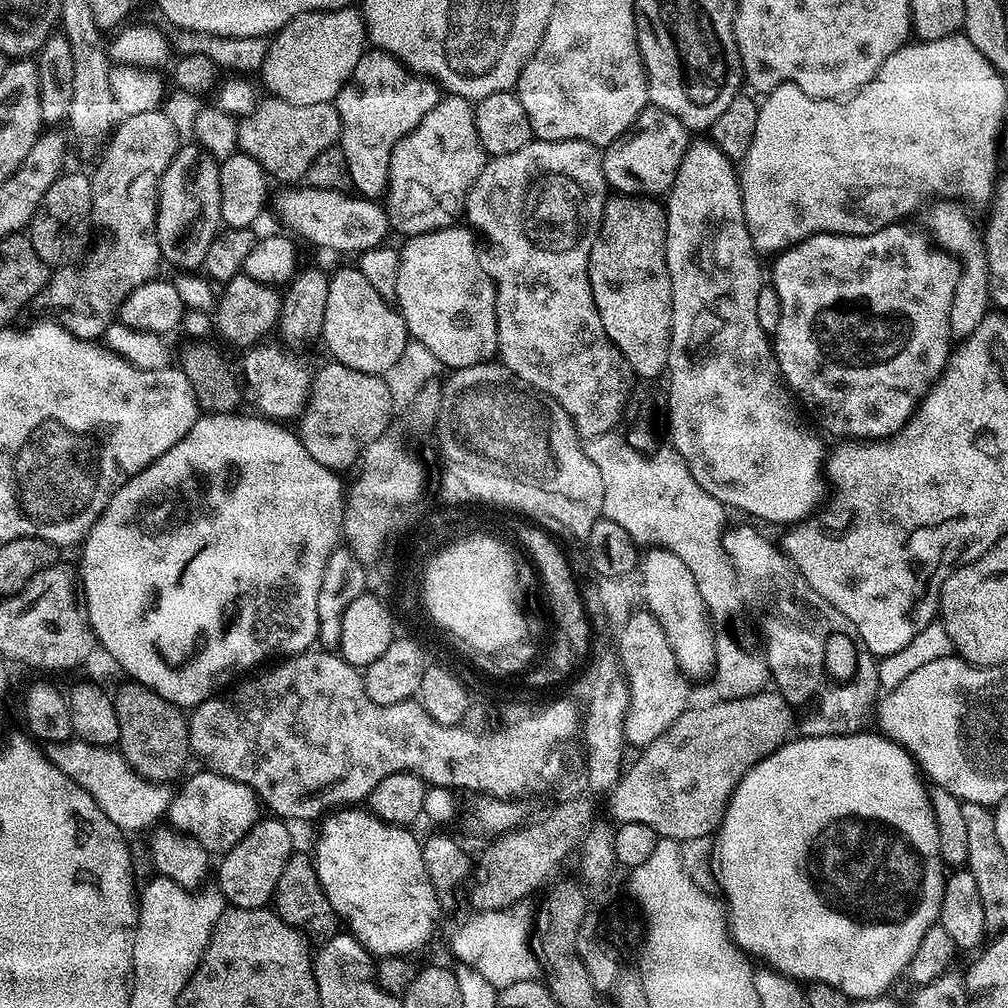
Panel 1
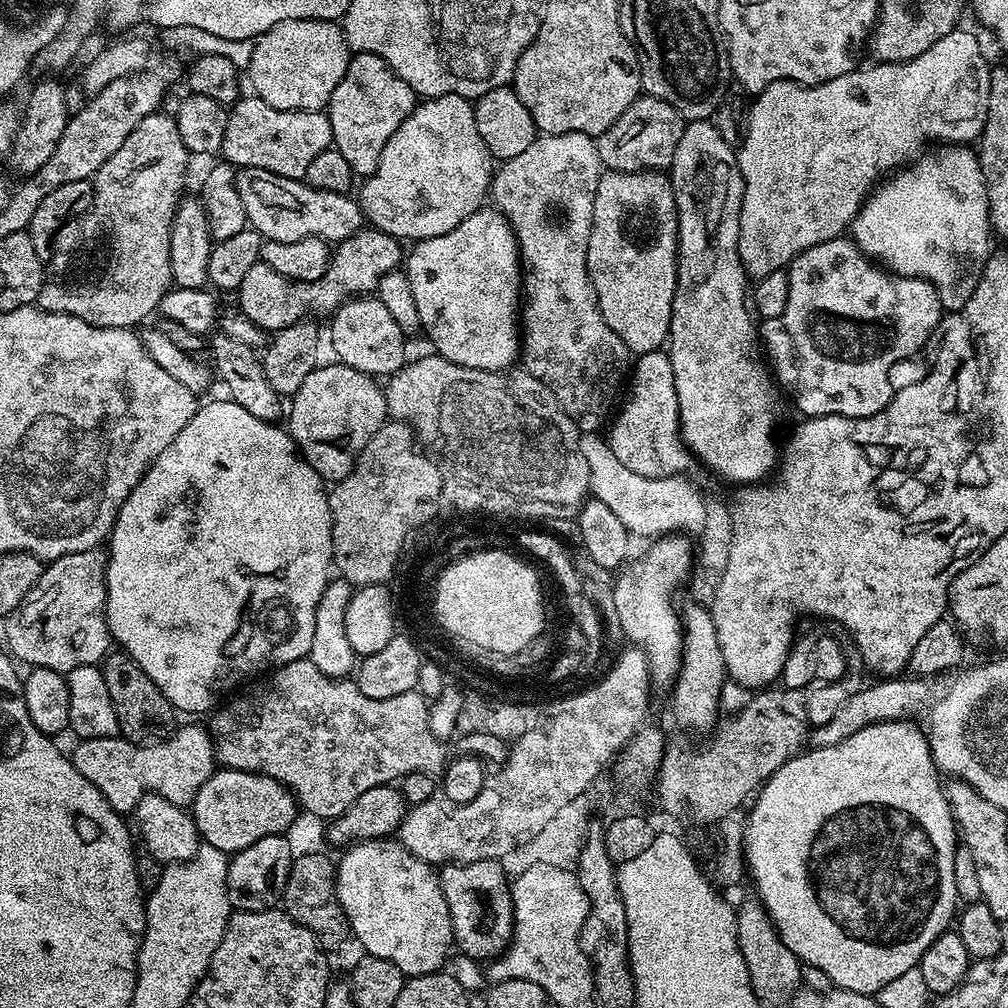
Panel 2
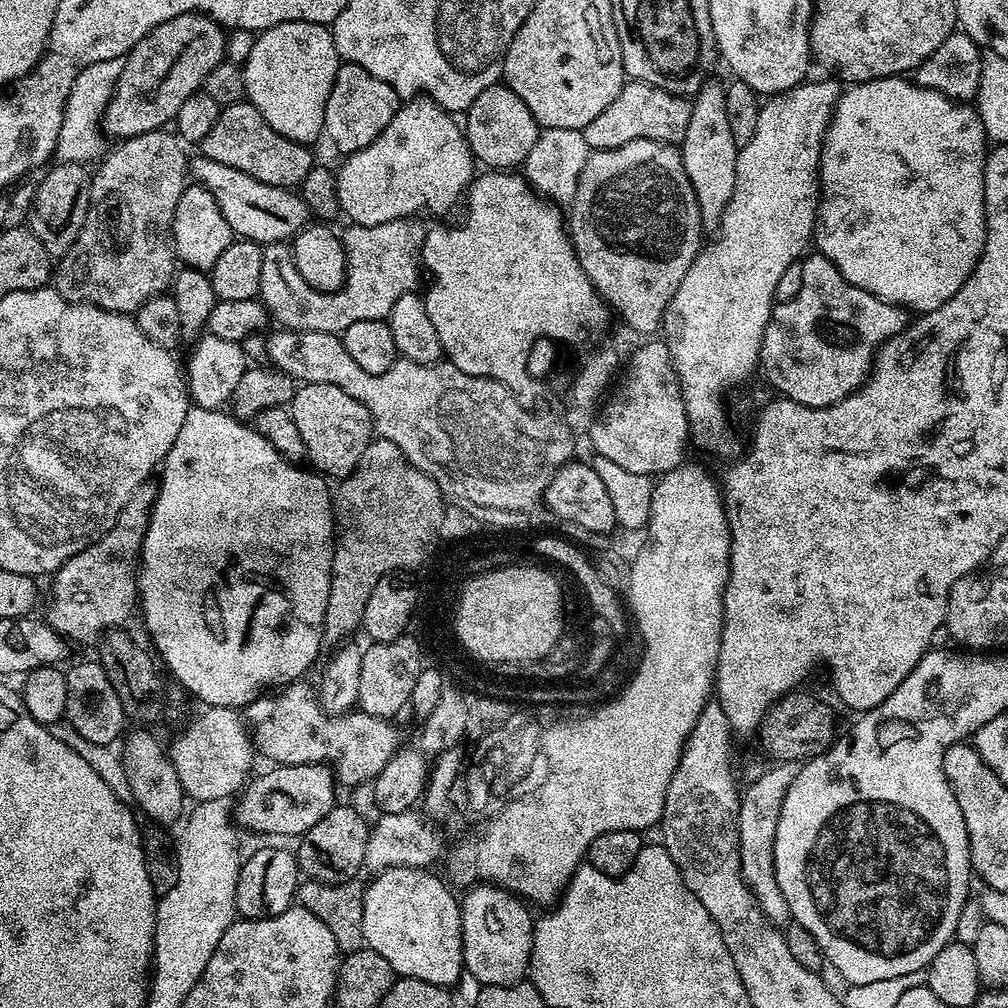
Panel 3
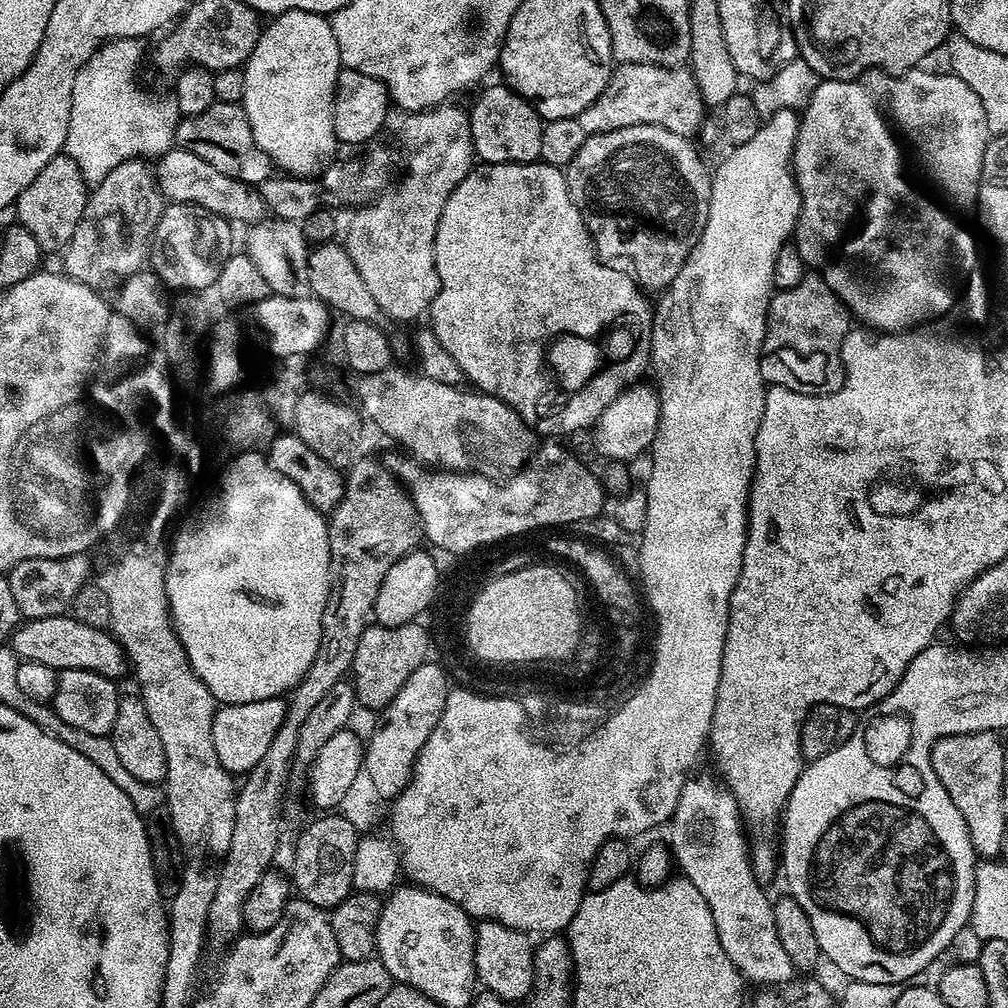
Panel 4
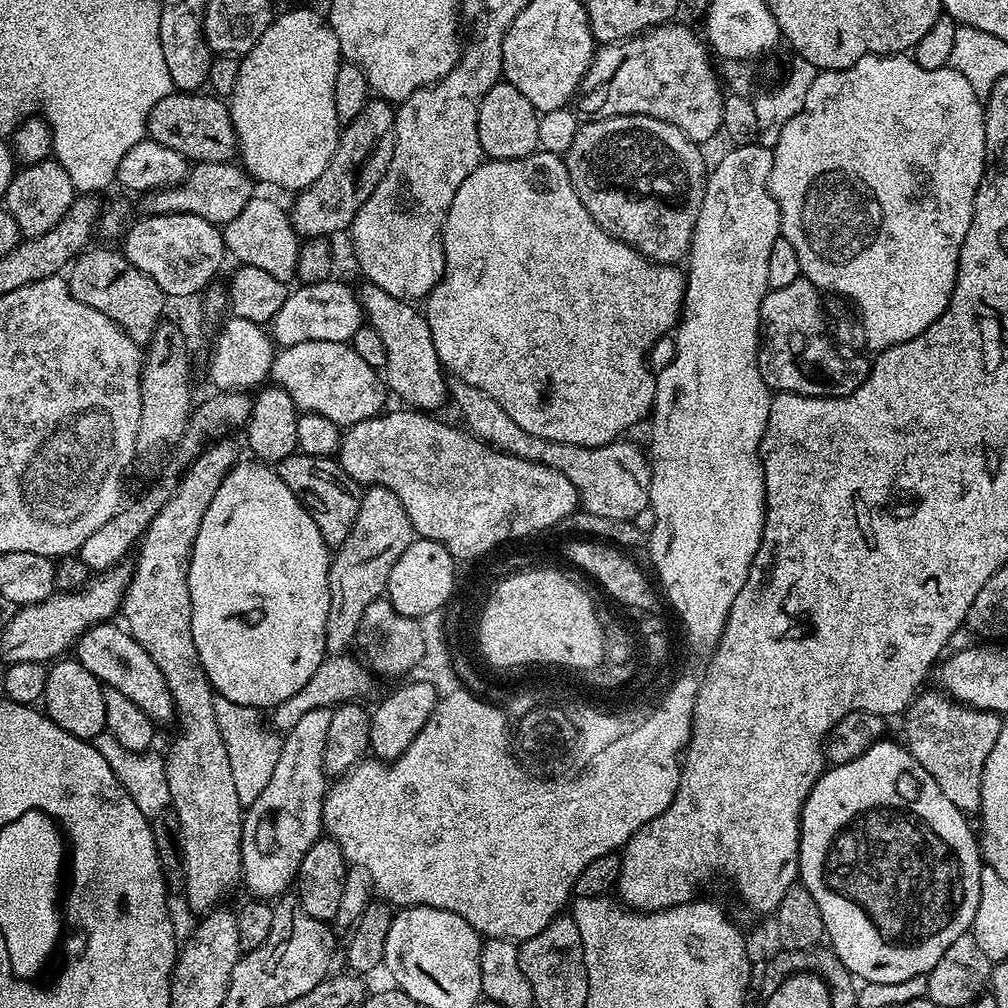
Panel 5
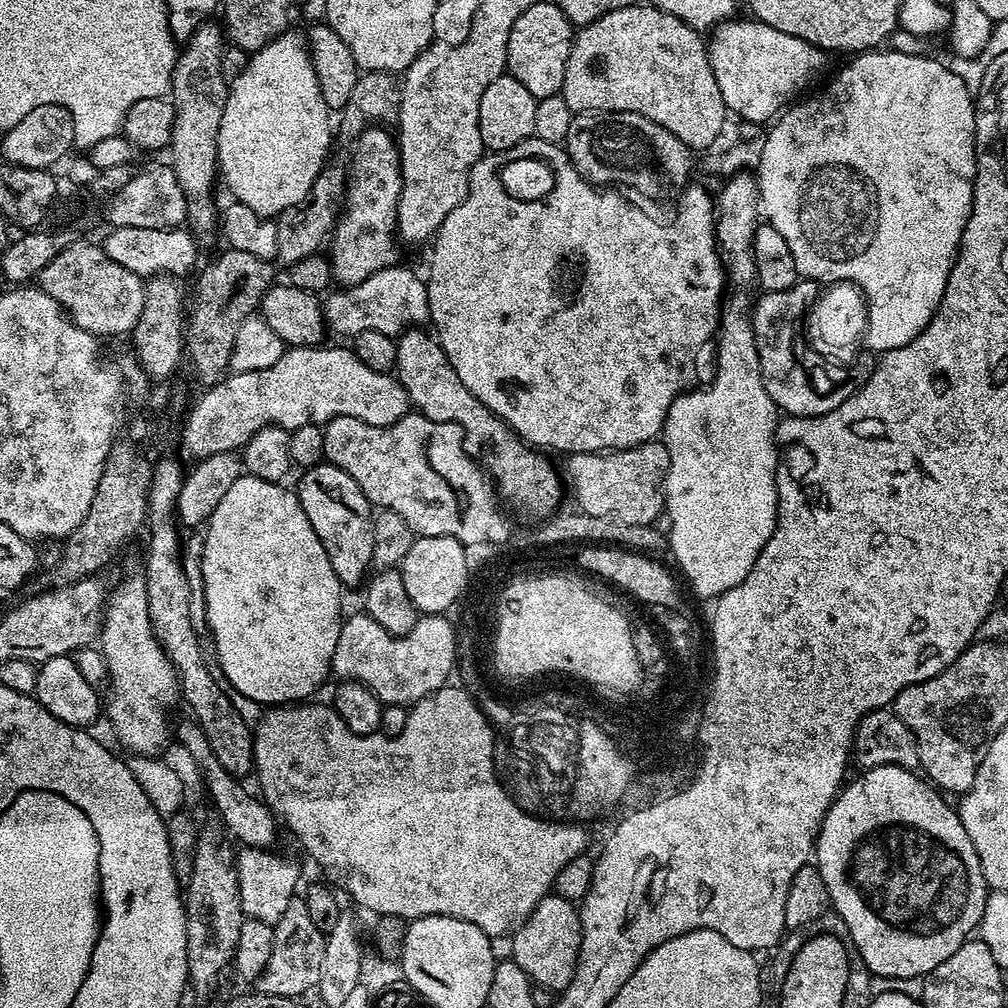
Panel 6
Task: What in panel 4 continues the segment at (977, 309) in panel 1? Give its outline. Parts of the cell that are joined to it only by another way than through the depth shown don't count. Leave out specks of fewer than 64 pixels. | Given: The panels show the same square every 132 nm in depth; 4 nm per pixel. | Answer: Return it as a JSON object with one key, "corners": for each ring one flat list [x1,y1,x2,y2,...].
{"corners":[[917,66,910,72,901,72,893,74,891,72,881,72,873,70,871,72,863,72,861,76,854,80,826,80,821,79,817,88,814,90,812,97,802,109,800,116,800,129,796,135,796,145,792,151,792,174,796,177,796,185,800,191,800,217,796,223,794,233,794,243,798,251,802,254,805,265,809,269,815,270,830,286,830,290,834,290,834,294,848,308,849,313,853,317,856,316,869,329,885,332,902,332,910,328,915,328,917,324,923,324,935,317,942,316,944,313,952,309,952,305,958,299,958,293,961,291,962,285,965,283,966,277,971,273,972,269,977,267,976,260,976,236,972,233,972,228,968,225,968,215,975,213,978,208,978,197,980,195,980,175,982,174,982,166,984,165,984,155,988,149,990,133,986,126,986,110,982,110,982,101,979,100,978,94,974,94,974,90,970,86,966,86,966,82,962,82,962,78,944,72,923,72,923,67]]}

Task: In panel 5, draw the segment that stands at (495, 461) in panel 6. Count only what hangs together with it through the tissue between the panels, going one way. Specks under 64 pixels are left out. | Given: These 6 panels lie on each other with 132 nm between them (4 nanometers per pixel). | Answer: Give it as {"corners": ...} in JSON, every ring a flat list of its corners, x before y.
{"corners":[[367,282,361,283,361,288,358,288,358,295,360,298,360,306,364,310,364,318,367,324,367,327,373,328,374,330,378,330,378,335,382,337,382,343,386,345,386,366,382,369,383,379,386,381,387,391,397,396,400,400,405,400,407,407,412,410,419,410,425,414,435,413,437,410,435,408,440,408,445,403,446,405,449,403,450,397,448,394,448,380,446,379,446,369,443,364,441,364,440,359,438,358,438,350,434,350,434,338,430,334,430,326,428,325,427,315,423,311,420,312,415,303,411,300,403,300,402,298,394,298,394,294,386,294,386,290,382,290,378,287,377,284,369,284]]}

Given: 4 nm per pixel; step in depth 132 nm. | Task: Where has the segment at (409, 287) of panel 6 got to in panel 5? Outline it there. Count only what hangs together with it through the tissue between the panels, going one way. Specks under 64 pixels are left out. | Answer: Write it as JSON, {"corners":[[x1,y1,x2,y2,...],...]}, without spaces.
{"corners":[[329,278,317,284,306,284,289,291,286,302,282,302,282,310,274,314,270,322,270,335,281,349,294,346,295,343,310,342,338,342,347,344,359,328,365,327,364,310,360,306,359,295,352,292,344,284,339,284,336,278]]}

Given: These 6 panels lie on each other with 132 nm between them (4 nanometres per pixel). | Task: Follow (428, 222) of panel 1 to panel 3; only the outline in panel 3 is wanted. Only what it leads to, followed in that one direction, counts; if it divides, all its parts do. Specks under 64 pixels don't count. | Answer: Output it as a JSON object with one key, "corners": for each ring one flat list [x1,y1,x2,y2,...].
{"corners":[[423,94,405,101,397,108,394,118,382,134,362,150,349,153,343,159,344,164,337,169,336,193,341,213,348,216,351,223,369,228,415,217,422,209,436,216,454,209,459,200,461,203,476,174,476,162,469,150,467,137,455,120,451,113]]}

